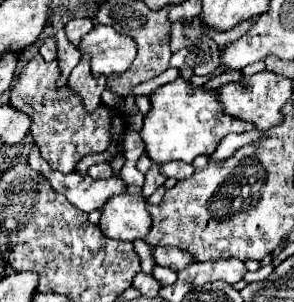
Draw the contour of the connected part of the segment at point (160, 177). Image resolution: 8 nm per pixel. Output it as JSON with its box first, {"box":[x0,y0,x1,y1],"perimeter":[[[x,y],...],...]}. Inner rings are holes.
{"box":[142,164,166,196],"perimeter":[[[152,164],[150,170],[146,172],[146,182],[144,182],[142,192],[144,192],[146,196],[150,196],[156,188],[164,186],[164,182],[166,182],[166,176],[160,172],[160,166],[158,166],[158,164]]]}

